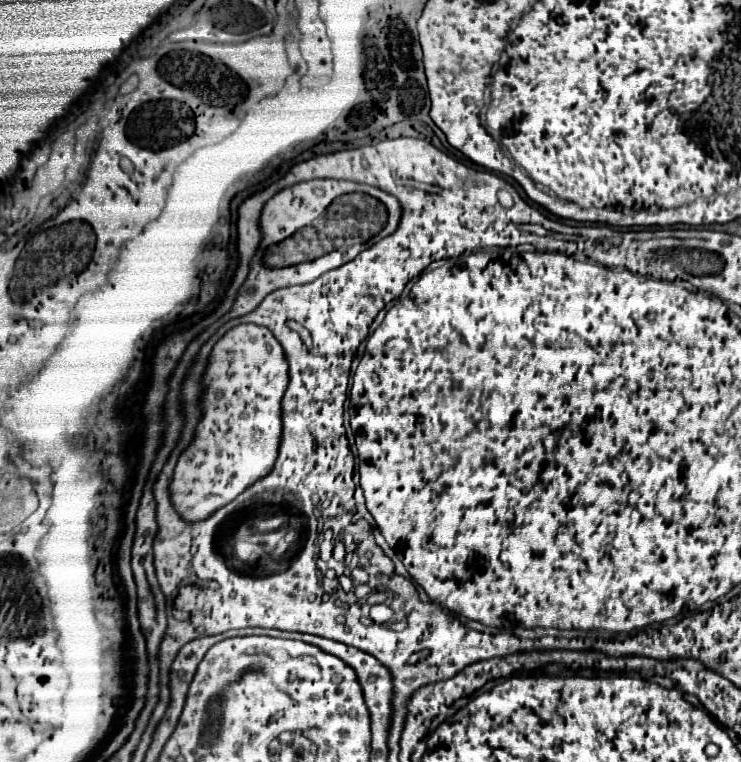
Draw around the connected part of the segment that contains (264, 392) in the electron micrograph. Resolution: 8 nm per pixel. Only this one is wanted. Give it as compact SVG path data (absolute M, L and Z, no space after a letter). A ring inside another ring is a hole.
M240 324L216 342L210 354L210 366L202 379L202 422L196 428L194 442L176 464L170 488L174 508L186 520L206 518L272 470L282 432L280 400L286 390L286 380L288 364L284 350L268 328ZM212 478L216 478L216 484L210 484Z

